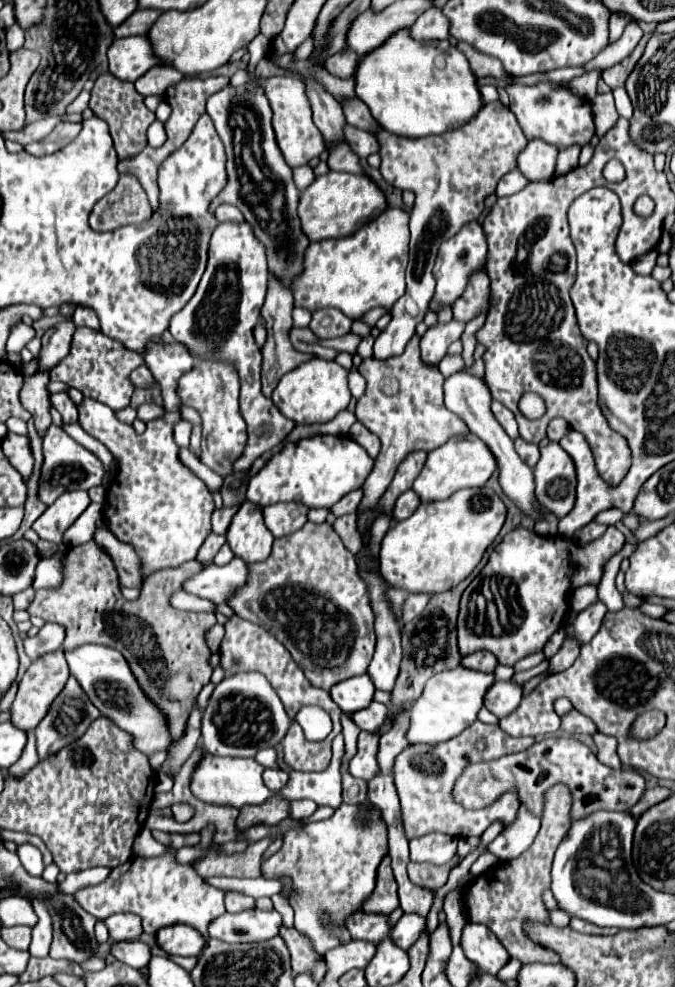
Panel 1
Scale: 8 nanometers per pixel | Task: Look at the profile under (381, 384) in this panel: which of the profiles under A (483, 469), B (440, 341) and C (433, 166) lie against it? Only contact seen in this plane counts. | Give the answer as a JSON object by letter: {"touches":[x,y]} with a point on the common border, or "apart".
{"A":{"touches":[449,439]},"B":{"touches":[422,357]},"C":{"touches":[396,355]}}

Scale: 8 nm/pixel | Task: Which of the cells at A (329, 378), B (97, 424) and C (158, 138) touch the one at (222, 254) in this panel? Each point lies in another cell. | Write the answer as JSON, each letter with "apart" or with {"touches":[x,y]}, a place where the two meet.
{"A":{"touches":[281,412]},"B":{"touches":[188,350]},"C":"apart"}

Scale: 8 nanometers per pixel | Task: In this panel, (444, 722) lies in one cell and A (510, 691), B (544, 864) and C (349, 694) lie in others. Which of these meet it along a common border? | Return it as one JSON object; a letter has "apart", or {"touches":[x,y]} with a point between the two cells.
{"A":{"touches":[486,691]},"B":"apart","C":"apart"}

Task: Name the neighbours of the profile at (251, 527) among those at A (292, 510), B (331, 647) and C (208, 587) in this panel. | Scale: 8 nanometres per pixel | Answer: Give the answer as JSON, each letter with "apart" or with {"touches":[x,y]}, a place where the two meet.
{"A":{"touches":[266,525]},"B":{"touches":[268,555]},"C":{"touches":[242,558]}}

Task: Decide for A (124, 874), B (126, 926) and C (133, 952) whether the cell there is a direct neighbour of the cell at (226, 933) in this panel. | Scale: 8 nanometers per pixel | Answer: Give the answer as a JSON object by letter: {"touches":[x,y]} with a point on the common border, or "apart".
{"A":{"touches":[212,921]},"B":"apart","C":"apart"}

